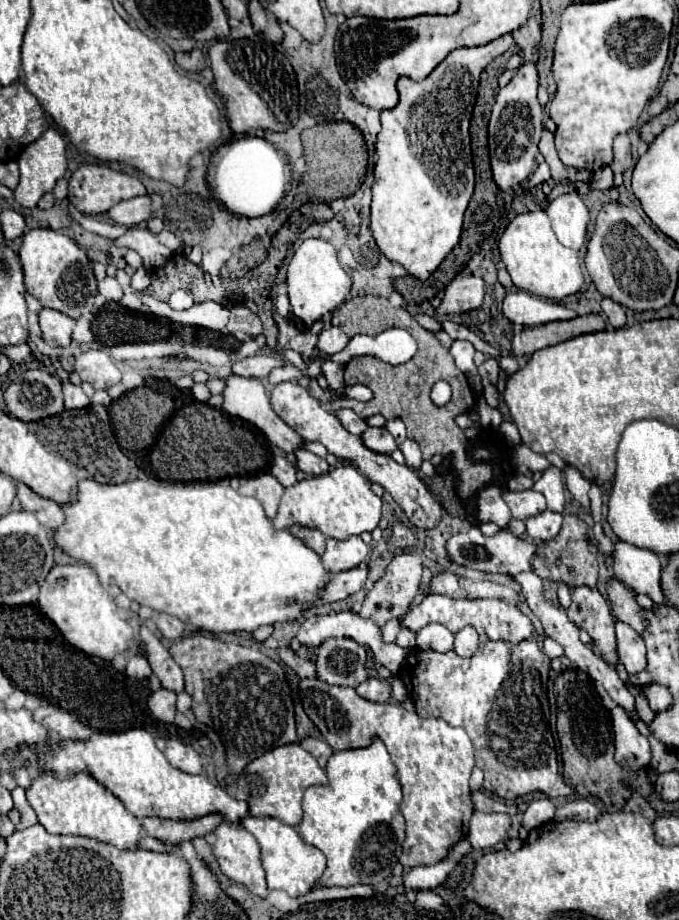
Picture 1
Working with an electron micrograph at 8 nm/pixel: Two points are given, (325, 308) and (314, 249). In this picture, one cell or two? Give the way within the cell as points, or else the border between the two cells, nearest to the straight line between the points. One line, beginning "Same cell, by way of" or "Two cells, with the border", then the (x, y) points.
Same cell, by way of (320, 279)

